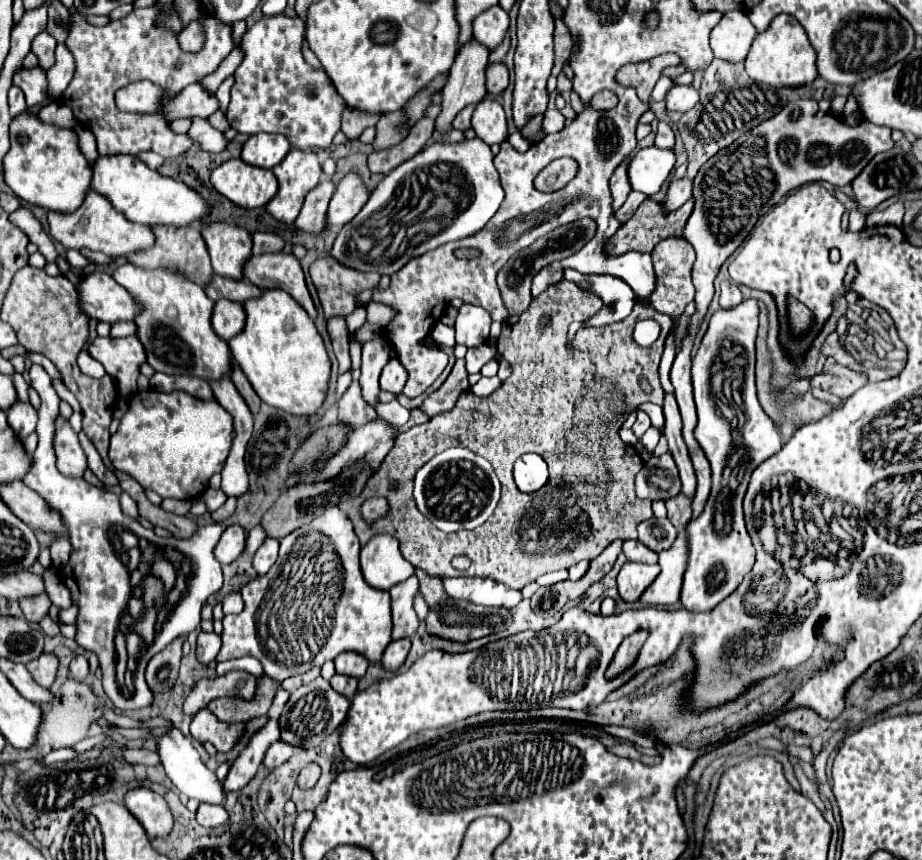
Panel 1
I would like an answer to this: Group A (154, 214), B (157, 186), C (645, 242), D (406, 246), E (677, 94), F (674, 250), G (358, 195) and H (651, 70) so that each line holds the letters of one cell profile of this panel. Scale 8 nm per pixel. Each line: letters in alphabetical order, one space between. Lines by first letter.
A B
C
D
E
F
G
H

